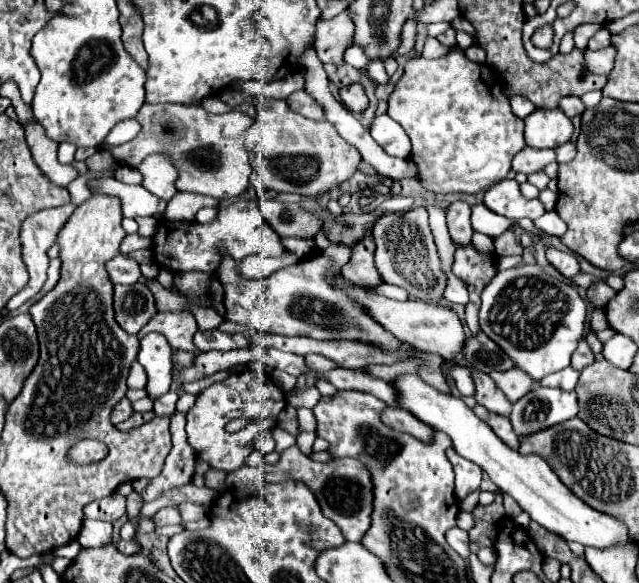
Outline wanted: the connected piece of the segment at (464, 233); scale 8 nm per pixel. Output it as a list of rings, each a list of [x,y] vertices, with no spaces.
[[[456,201],[446,211],[446,221],[450,229],[450,237],[456,245],[466,247],[472,241],[472,225],[470,225],[470,205],[464,201]]]

